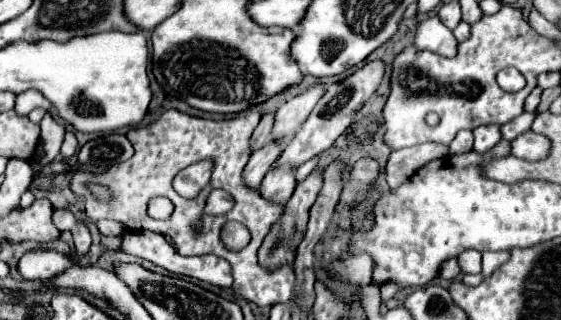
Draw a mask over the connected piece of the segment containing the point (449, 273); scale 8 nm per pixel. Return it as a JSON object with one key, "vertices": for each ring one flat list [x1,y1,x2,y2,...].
{"vertices":[[451,258,447,262,443,262,441,270,439,270,439,278,447,280,447,282,453,282,455,278,459,278,459,264,457,264,457,258]]}

